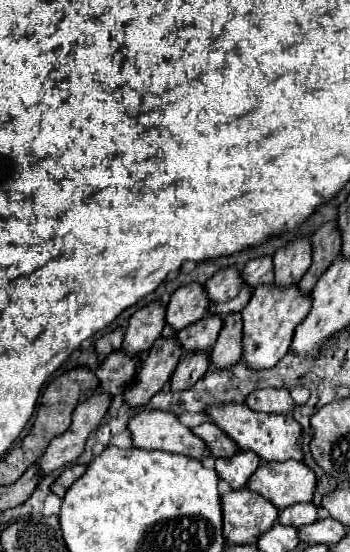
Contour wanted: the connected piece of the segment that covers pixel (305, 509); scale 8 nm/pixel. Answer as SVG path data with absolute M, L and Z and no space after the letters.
M293 504L285 510L279 512L277 522L283 526L303 526L303 524L311 524L317 520L317 508L313 504Z

